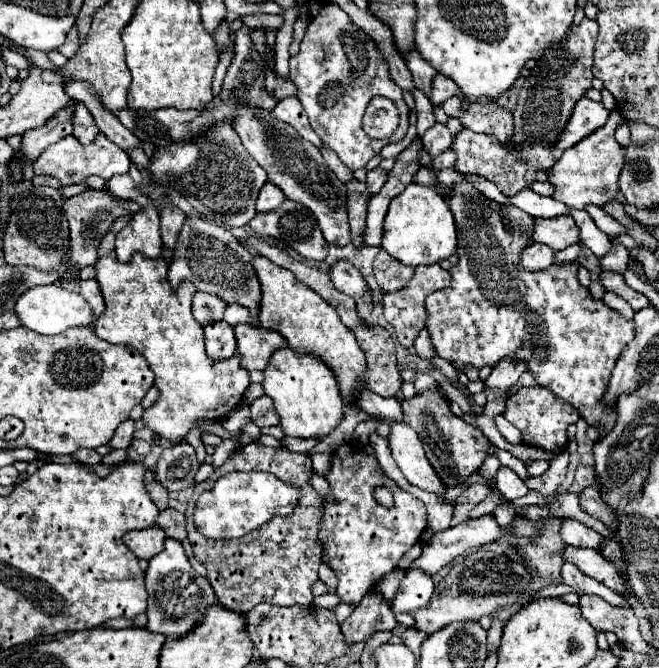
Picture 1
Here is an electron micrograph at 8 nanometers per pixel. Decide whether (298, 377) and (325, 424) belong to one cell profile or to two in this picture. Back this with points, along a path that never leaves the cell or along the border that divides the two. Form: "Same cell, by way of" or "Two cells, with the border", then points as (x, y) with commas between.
Same cell, by way of (307, 379), (313, 403)

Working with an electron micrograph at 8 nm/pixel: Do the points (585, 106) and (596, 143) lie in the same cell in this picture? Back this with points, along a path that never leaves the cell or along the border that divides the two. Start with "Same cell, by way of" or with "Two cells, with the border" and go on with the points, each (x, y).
Two cells, with the border (556, 161), (560, 160), (561, 156), (569, 148), (578, 144), (583, 138), (590, 136), (591, 132), (603, 127), (607, 123), (610, 113)

